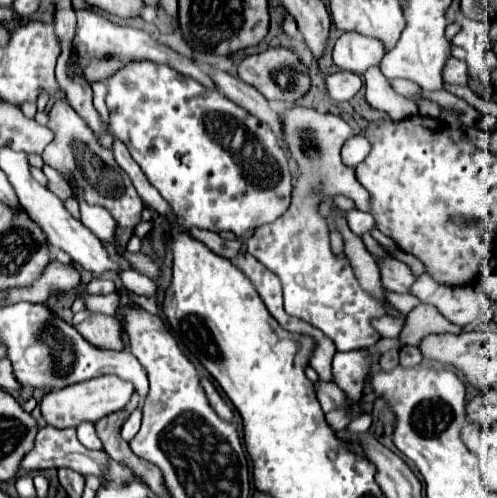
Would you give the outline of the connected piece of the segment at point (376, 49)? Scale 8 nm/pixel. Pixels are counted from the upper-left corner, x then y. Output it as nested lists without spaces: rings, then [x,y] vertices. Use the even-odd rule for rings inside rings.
[[[345,31],[333,47],[335,65],[357,75],[365,75],[369,67],[379,67],[383,55],[383,43],[379,43],[377,37],[361,35],[357,31]]]

